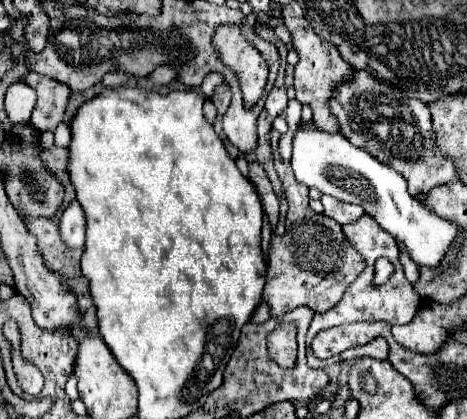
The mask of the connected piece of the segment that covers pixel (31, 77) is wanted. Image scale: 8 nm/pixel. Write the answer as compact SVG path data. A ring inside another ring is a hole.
M28 72L22 80L26 86L34 88L38 94L36 106L32 110L30 122L40 130L54 130L56 124L62 120L70 88L66 84L60 84L48 76L40 76L38 72Z

